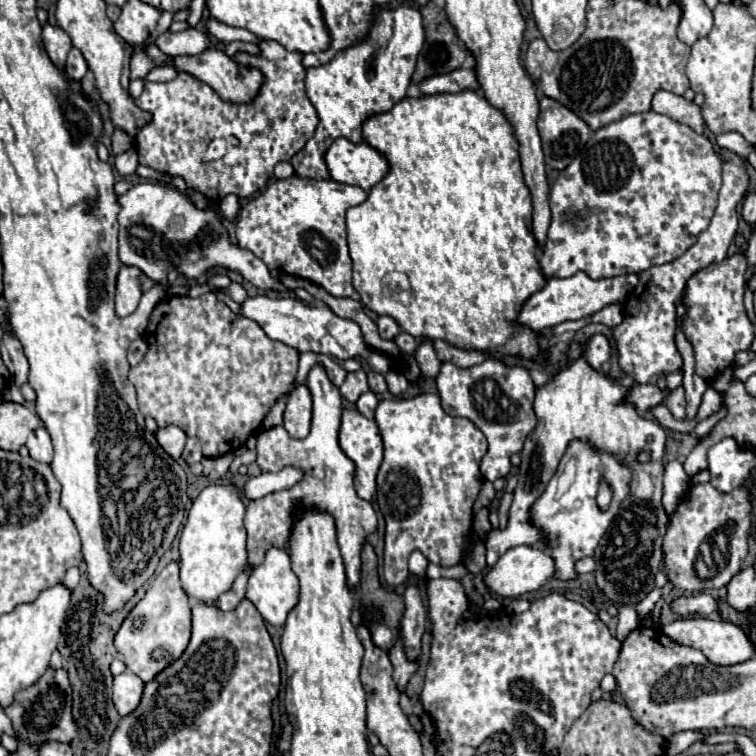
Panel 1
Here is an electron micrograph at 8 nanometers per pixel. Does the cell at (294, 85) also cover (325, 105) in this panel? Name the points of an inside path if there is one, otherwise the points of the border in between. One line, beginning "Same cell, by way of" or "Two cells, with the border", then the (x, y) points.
Two cells, with the border (290, 161), (292, 156), (295, 156), (304, 147), (304, 144), (312, 139), (319, 122), (316, 108), (310, 102), (305, 91), (307, 69)

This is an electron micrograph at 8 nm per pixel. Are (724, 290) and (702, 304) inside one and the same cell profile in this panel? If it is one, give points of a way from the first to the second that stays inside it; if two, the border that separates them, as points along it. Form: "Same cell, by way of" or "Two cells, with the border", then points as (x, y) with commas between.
Same cell, by way of (708, 289)

